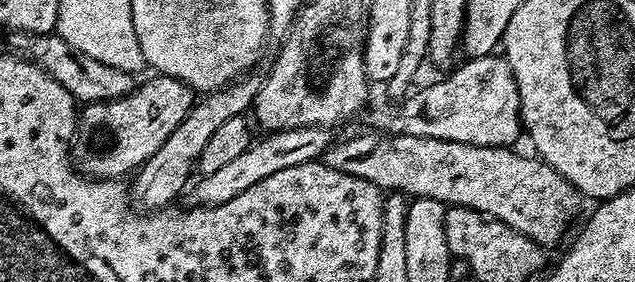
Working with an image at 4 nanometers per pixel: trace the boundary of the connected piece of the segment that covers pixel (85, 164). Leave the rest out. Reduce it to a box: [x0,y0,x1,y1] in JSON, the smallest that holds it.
[70,74,196,180]

